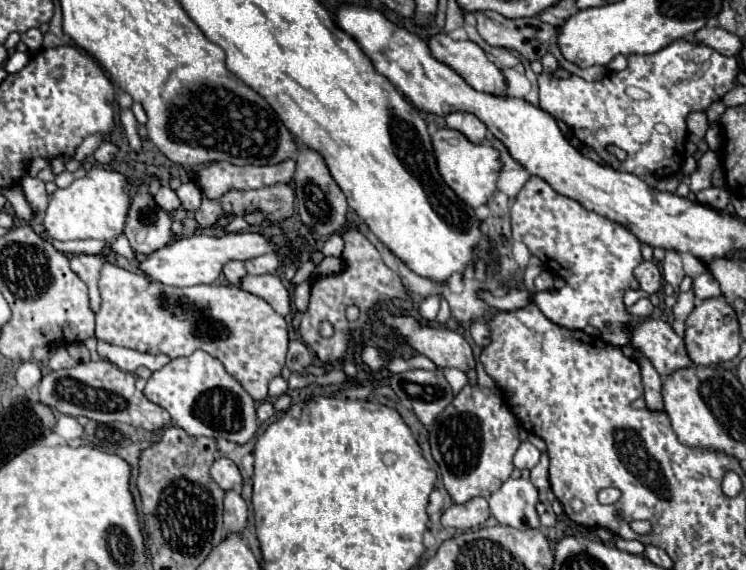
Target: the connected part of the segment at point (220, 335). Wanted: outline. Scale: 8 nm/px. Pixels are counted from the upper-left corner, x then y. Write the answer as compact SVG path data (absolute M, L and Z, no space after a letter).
M106 263L102 267L102 275L98 281L102 305L96 313L96 339L108 341L112 345L128 347L140 353L152 355L168 355L182 357L192 355L196 349L210 353L220 359L226 371L246 389L246 393L254 401L266 401L268 383L272 377L280 375L284 367L284 359L288 353L288 323L282 315L278 315L262 297L252 295L240 287L212 283L212 285L192 285L192 287L172 287L158 281L150 281L142 273L126 271L114 263Z

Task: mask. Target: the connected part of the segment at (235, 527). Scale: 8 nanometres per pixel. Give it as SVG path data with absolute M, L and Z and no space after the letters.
M226 491L224 495L224 527L228 533L240 533L246 527L248 507L238 491Z

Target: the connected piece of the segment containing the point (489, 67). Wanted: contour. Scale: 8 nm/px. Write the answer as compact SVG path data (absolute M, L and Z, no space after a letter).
M436 33L430 37L428 47L438 61L454 69L472 89L496 95L506 93L502 71L488 61L476 43L454 41L446 33Z

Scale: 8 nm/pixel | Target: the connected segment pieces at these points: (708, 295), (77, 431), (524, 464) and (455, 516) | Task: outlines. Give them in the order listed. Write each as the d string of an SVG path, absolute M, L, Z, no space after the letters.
M702 273L694 279L694 285L692 285L692 291L698 299L712 299L712 297L720 297L720 285L718 281L710 275L710 273Z
M62 415L58 421L56 421L56 429L54 429L64 441L70 441L70 439L78 439L82 437L82 425L70 417L70 415Z
M524 441L514 455L514 465L518 469L534 469L538 461L540 461L540 451L530 441Z
M474 497L468 503L462 503L462 505L454 503L452 507L448 507L442 513L442 525L466 531L472 527L480 527L488 517L490 517L490 509L486 499Z

